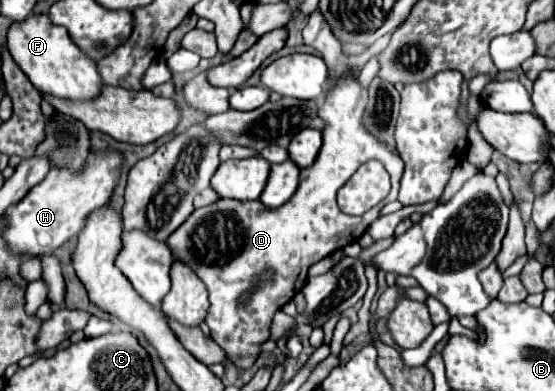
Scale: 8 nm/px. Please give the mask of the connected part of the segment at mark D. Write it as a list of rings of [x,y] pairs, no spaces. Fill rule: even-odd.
[[[345,76],[345,78],[335,80],[333,88],[325,94],[323,106],[319,106],[319,116],[325,120],[321,152],[317,154],[317,160],[309,168],[301,170],[299,188],[297,188],[295,196],[291,196],[291,200],[287,200],[287,204],[271,210],[271,208],[265,208],[259,200],[239,202],[239,200],[221,198],[207,208],[197,208],[167,238],[167,244],[173,250],[173,256],[177,260],[185,262],[189,268],[193,268],[199,274],[199,278],[205,282],[205,286],[209,290],[209,310],[207,310],[205,324],[211,330],[211,338],[225,350],[227,360],[233,362],[237,366],[237,370],[251,368],[253,362],[259,358],[261,344],[269,338],[269,326],[271,326],[273,314],[277,310],[281,310],[297,292],[301,292],[301,288],[307,282],[309,266],[319,262],[321,258],[333,254],[335,250],[341,250],[351,242],[357,242],[361,238],[361,234],[369,228],[369,224],[381,216],[381,208],[387,202],[397,200],[399,180],[403,174],[403,160],[399,158],[399,154],[393,154],[385,144],[377,142],[375,138],[369,136],[367,130],[363,130],[361,118],[363,118],[365,104],[367,104],[367,90],[363,90],[359,86],[357,76]],[[371,158],[379,160],[387,168],[387,172],[391,176],[391,192],[383,202],[379,202],[375,208],[367,210],[365,214],[347,216],[339,210],[335,194],[355,174],[355,170]],[[265,270],[271,270],[273,276],[265,278],[263,276]],[[249,290],[253,290],[249,300],[239,302],[239,298]]]

